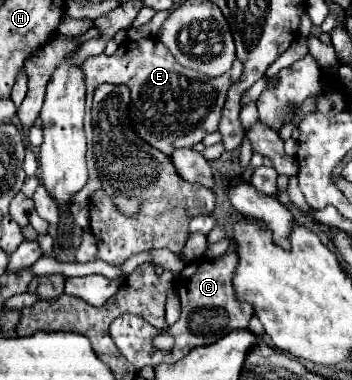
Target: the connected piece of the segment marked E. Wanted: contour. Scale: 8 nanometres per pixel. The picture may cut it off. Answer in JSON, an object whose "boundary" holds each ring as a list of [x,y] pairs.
{"boundary":[[[148,37],[148,39],[138,39],[138,41],[124,41],[118,45],[114,55],[96,55],[96,57],[88,57],[82,65],[84,73],[86,73],[86,108],[84,119],[84,130],[88,144],[88,152],[86,153],[86,162],[90,169],[90,179],[88,179],[84,189],[74,195],[74,205],[84,205],[84,197],[90,197],[96,189],[100,189],[100,181],[96,175],[96,167],[93,153],[93,130],[92,130],[92,99],[94,89],[100,83],[126,83],[130,85],[130,95],[132,95],[132,105],[130,105],[130,119],[134,129],[138,131],[138,135],[148,141],[152,147],[164,151],[166,155],[170,155],[174,149],[178,147],[194,147],[196,143],[200,143],[204,139],[204,135],[212,133],[218,129],[220,123],[220,115],[222,115],[222,107],[228,95],[230,85],[242,75],[242,63],[234,61],[230,71],[224,73],[222,77],[206,77],[202,73],[196,73],[192,69],[182,67],[180,63],[176,63],[176,59],[170,55],[170,51],[162,45],[160,39],[156,37]]]}

